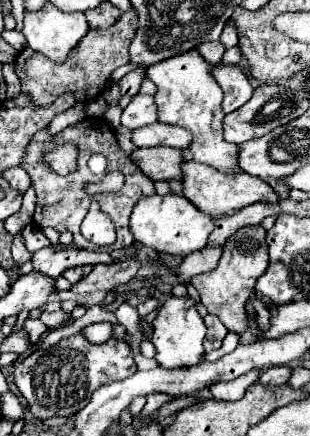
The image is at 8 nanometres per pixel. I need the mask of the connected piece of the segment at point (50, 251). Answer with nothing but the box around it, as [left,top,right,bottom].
[32,246,112,278]

